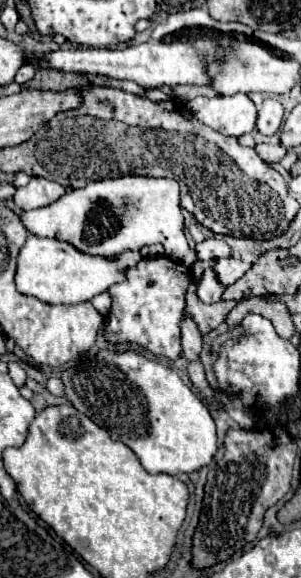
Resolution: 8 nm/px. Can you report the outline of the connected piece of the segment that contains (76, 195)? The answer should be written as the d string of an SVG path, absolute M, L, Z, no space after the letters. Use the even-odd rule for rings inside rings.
M123 175L117 179L101 179L81 189L67 191L55 203L25 211L21 215L25 227L39 237L55 237L71 243L79 251L115 257L121 251L139 251L143 245L161 243L165 255L191 267L197 253L187 245L183 215L179 207L179 183L175 179L149 179L143 175ZM97 219L97 243L95 243Z

